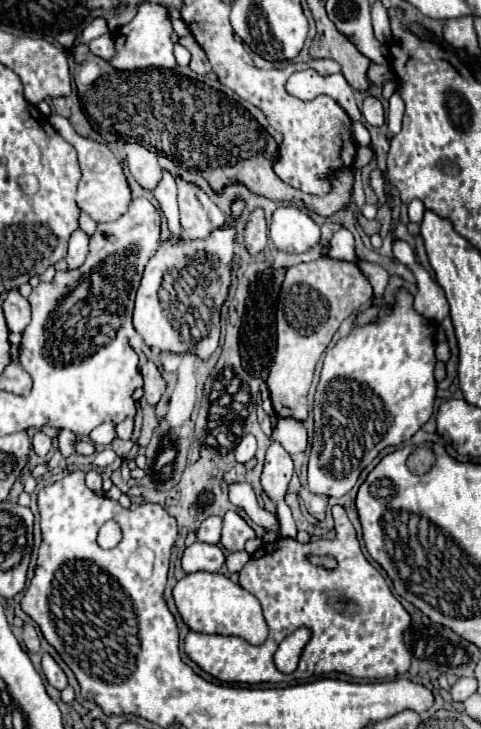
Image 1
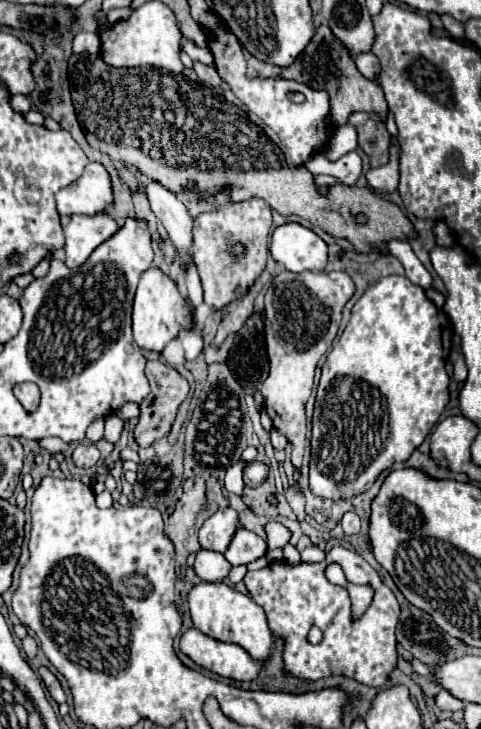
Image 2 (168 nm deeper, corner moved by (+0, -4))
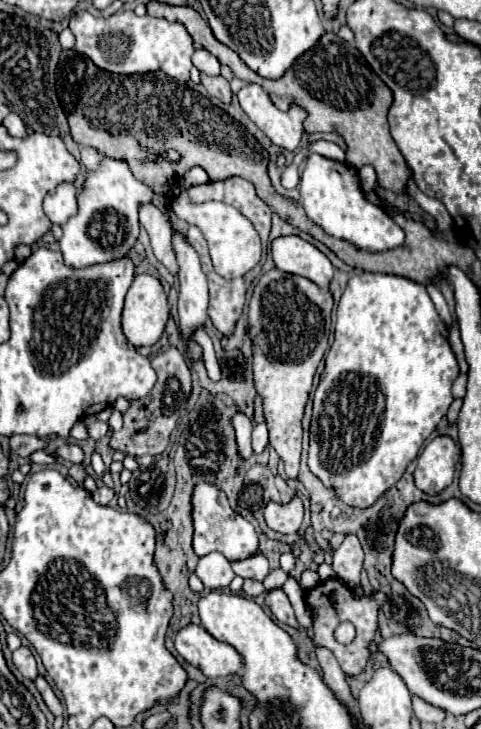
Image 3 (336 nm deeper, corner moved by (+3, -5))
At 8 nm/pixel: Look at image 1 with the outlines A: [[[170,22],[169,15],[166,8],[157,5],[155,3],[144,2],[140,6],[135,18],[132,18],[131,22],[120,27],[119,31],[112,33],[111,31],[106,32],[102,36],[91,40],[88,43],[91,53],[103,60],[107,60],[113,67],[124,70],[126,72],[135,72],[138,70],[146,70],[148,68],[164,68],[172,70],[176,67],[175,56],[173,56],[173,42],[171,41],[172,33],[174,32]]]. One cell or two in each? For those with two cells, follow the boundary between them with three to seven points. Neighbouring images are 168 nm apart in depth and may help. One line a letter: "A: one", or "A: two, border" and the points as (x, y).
A: two, border (114, 33), (115, 54), (107, 60)

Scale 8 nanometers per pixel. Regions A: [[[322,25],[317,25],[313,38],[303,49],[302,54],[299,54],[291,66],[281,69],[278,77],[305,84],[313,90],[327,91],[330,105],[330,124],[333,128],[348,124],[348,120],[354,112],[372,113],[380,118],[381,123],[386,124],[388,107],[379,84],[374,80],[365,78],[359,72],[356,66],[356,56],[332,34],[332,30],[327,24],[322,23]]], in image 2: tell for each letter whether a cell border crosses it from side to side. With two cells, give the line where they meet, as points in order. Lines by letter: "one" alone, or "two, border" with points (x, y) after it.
A: one

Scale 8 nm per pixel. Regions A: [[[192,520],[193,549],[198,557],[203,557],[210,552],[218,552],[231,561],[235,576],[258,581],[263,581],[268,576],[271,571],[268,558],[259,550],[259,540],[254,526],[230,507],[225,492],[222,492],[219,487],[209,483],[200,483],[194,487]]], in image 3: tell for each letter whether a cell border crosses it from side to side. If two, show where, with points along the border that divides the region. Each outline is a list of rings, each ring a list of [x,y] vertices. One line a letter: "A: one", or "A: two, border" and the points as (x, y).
A: two, border (259, 550), (244, 558), (231, 561)

